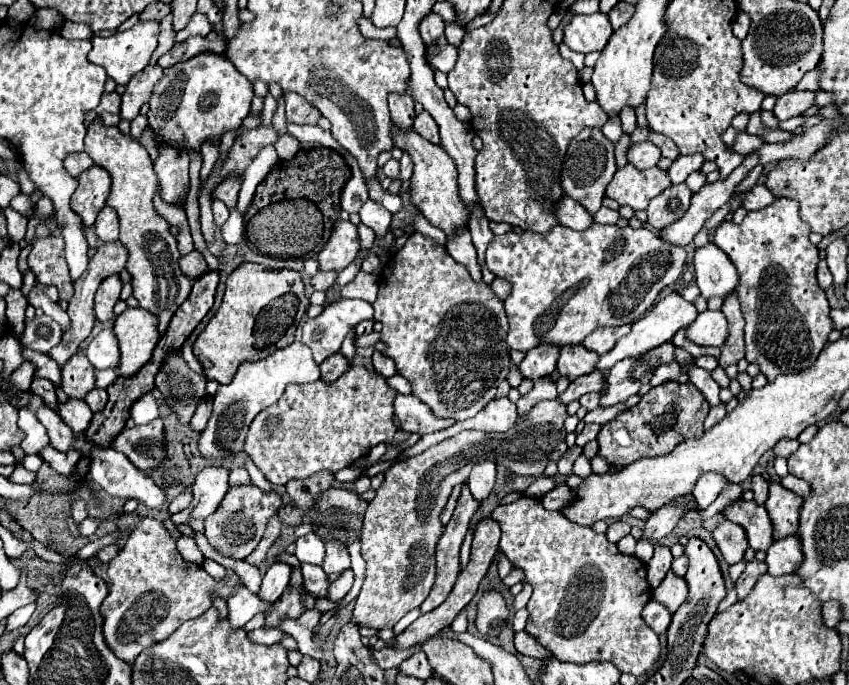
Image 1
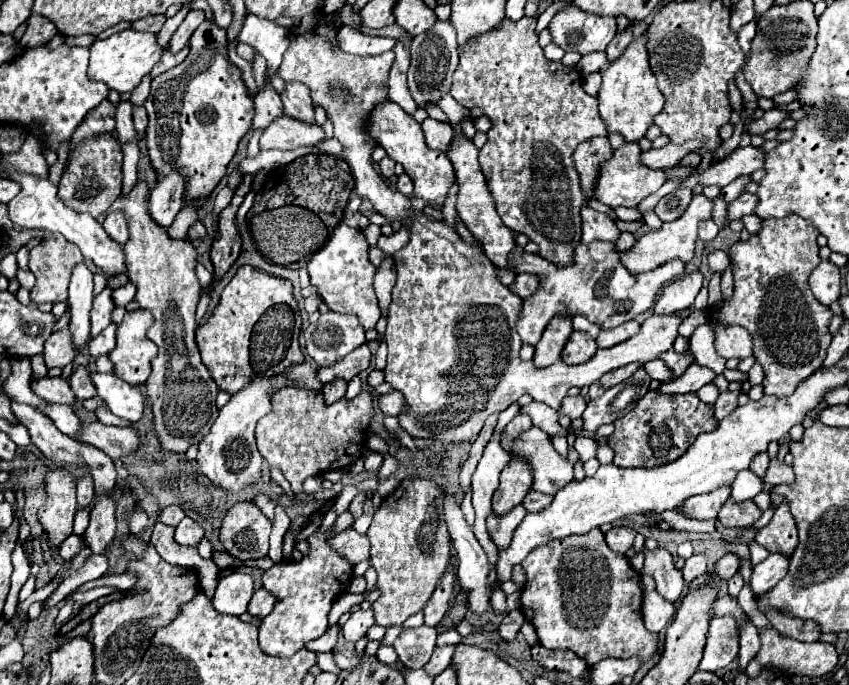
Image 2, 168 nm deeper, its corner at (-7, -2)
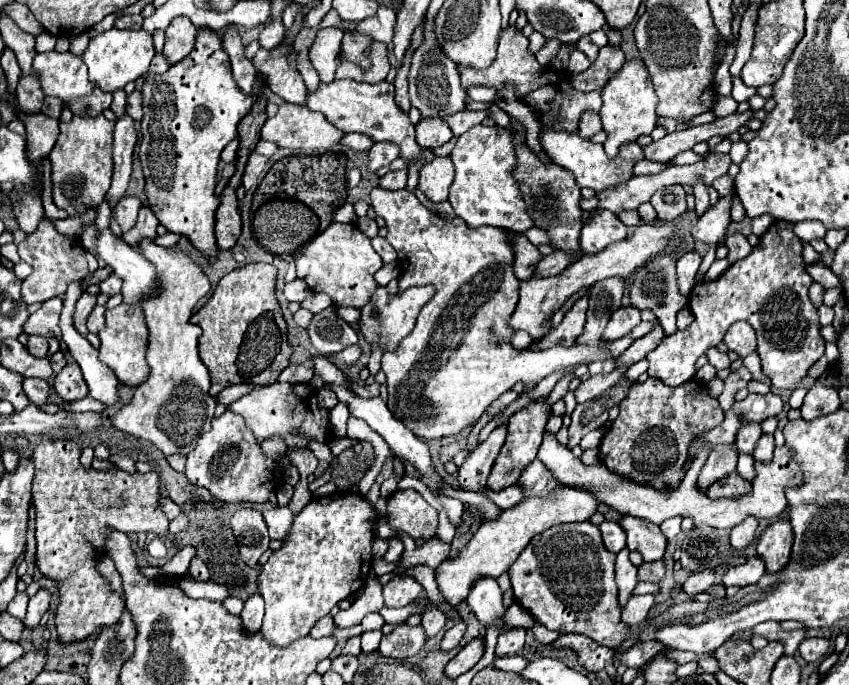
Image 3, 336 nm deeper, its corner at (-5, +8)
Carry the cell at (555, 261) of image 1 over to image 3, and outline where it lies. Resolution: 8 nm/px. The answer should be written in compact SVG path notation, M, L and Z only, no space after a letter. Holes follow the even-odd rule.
M612 276L592 284L590 288L590 306L588 306L588 320L584 326L578 344L596 344L602 340L602 332L618 308L622 308L622 296L626 292L626 280L620 276Z

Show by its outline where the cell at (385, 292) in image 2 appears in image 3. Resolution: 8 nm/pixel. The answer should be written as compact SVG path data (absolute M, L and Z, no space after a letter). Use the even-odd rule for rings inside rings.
M372 345L372 353L367 365L371 375L375 376L380 370L382 356L382 349L379 346Z

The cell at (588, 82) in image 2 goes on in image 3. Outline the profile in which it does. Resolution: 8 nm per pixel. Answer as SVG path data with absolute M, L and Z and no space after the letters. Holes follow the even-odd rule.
M580 38L580 42L576 44L576 48L580 48L584 54L588 54L588 60L590 60L590 62L596 62L598 48L590 42L590 38Z

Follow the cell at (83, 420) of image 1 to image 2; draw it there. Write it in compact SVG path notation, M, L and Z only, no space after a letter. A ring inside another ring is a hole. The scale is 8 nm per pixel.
M44 376L40 380L34 380L32 378L32 384L34 384L34 392L36 396L42 396L44 400L48 402L56 402L56 404L68 404L72 406L74 404L74 394L68 386L68 382L64 378L50 378L50 376Z

